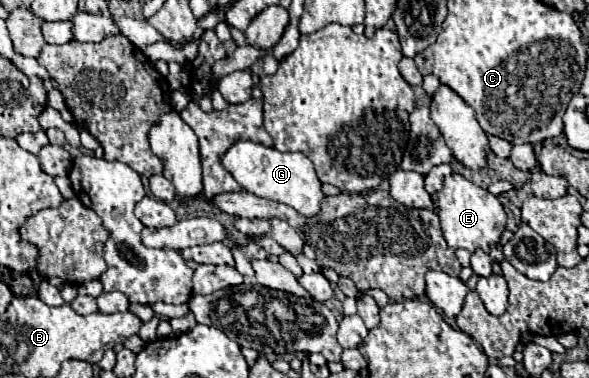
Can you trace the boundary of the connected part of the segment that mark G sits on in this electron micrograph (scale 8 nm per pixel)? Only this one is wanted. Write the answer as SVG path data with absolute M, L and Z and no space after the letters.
M237 140L221 158L223 168L237 180L237 184L261 198L283 202L295 208L303 216L315 216L319 212L323 192L321 182L317 184L317 174L313 164L303 154L283 154L277 148L267 148L251 140Z

